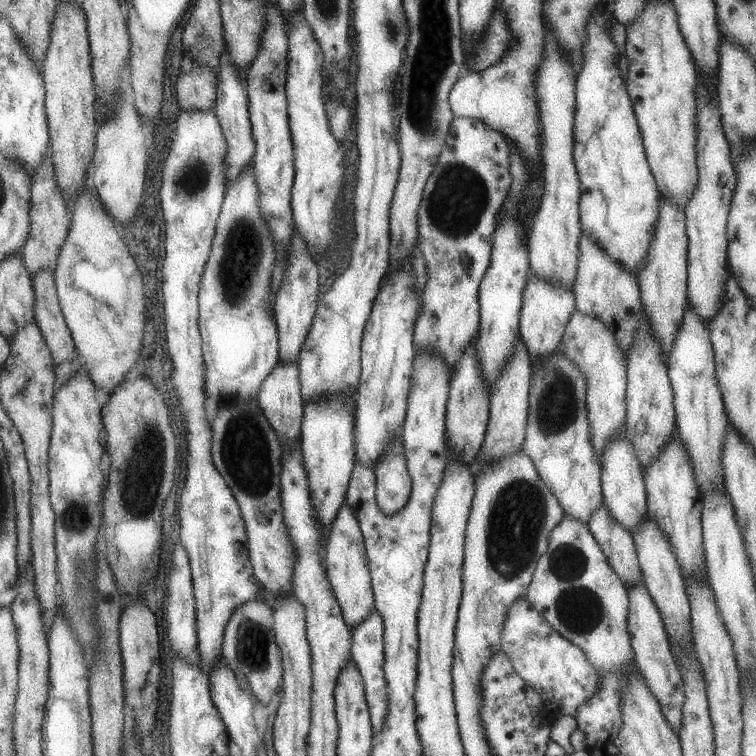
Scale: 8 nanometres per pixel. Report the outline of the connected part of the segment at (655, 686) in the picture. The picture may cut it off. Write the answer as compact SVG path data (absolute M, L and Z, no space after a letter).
M636 581L626 588L628 598L628 615L626 629L630 638L630 645L634 654L634 666L645 679L649 692L659 703L660 711L666 718L668 727L678 733L682 723L682 704L684 703L683 683L678 671L675 658L670 650L668 634L644 582Z

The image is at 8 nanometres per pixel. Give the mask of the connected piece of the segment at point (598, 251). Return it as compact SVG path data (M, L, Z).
M582 231L578 240L576 275L571 291L574 298L574 310L598 318L611 330L625 358L625 352L634 339L634 332L638 327L642 312L636 276L611 260L607 253Z

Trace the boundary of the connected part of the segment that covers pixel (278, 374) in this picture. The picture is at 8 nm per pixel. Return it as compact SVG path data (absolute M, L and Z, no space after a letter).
M296 361L289 363L278 362L271 372L260 382L256 403L263 411L265 418L276 432L276 438L280 445L289 447L300 440L300 426L302 421L302 396Z

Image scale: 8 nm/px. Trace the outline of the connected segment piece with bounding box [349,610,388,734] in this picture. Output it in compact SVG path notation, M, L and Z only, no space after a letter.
M373 610L370 615L358 625L349 628L350 630L350 658L359 674L364 686L364 697L367 703L370 716L370 725L373 734L378 733L382 727L387 714L387 691L382 664L384 661L384 642L382 632L384 631L381 615Z

